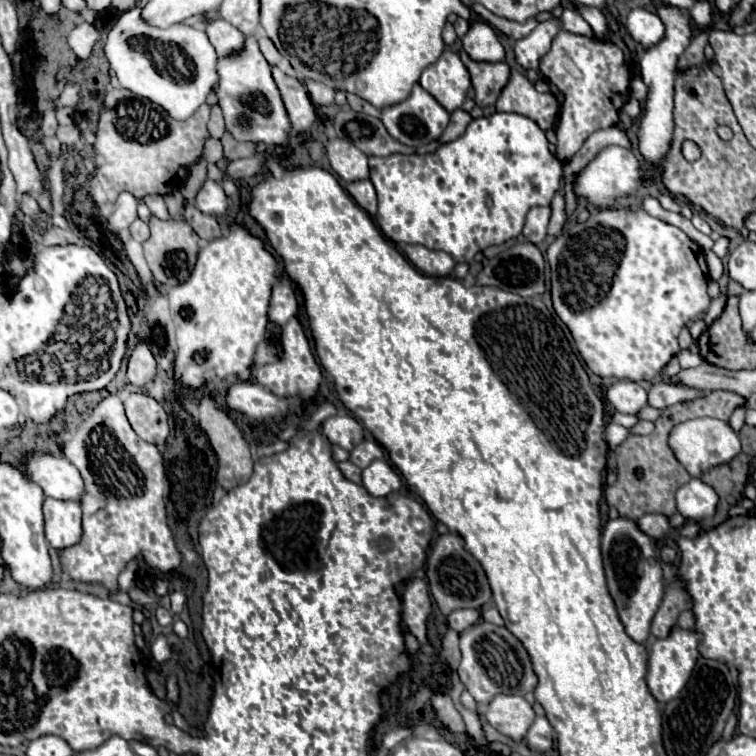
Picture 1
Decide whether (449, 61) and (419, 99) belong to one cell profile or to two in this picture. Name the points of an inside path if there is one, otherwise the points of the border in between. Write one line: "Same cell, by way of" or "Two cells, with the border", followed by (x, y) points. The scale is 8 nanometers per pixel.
Two cells, with the border (419, 82), (451, 114)

